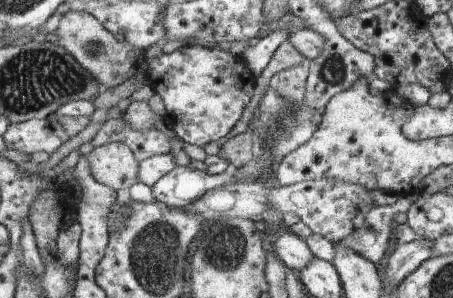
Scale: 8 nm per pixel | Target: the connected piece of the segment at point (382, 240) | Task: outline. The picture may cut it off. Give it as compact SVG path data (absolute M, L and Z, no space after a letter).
M394 204L392 206L383 205L382 208L376 208L374 212L370 210L363 228L354 230L350 236L346 236L344 240L333 245L346 246L346 248L354 250L356 254L363 255L366 260L378 264L384 258L390 238L392 238L394 212L398 212Z

